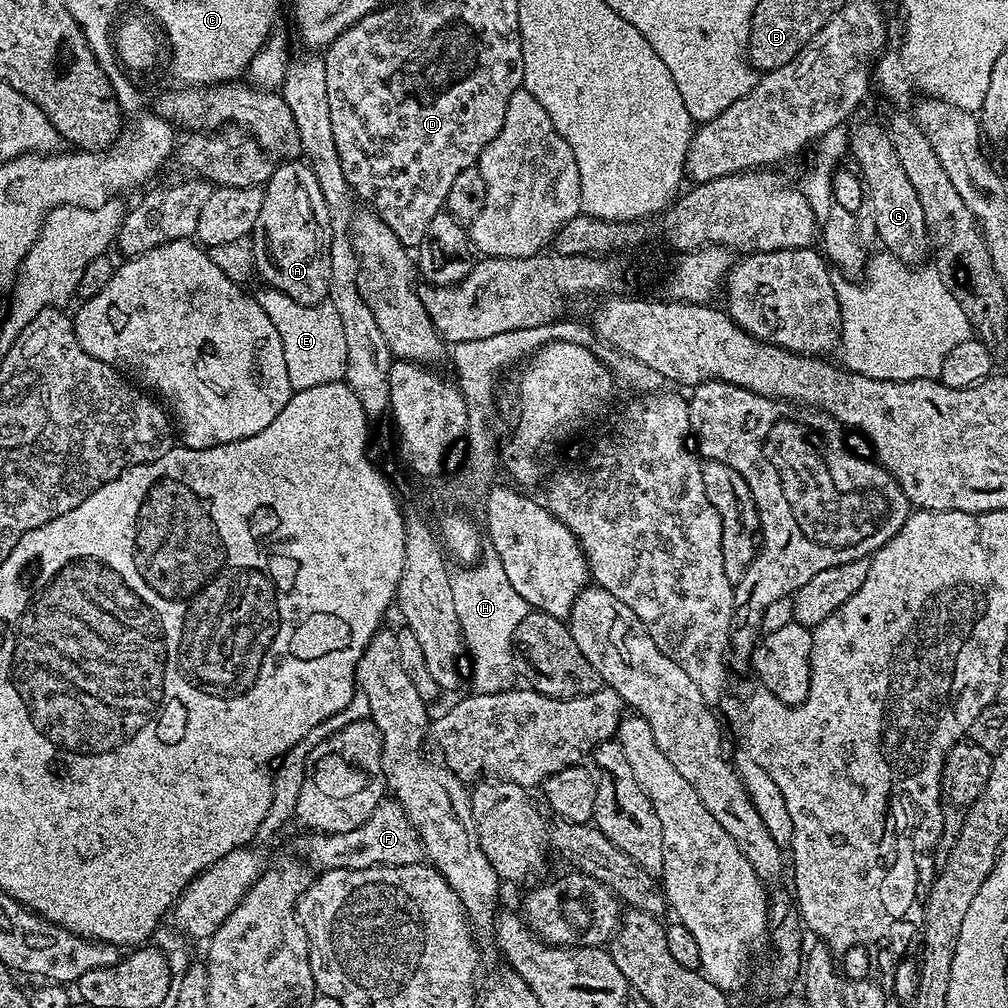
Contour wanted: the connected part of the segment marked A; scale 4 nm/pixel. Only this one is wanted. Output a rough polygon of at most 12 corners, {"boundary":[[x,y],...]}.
{"boundary":[[277,163],[250,237],[294,302],[330,286],[330,214],[311,164]]}

